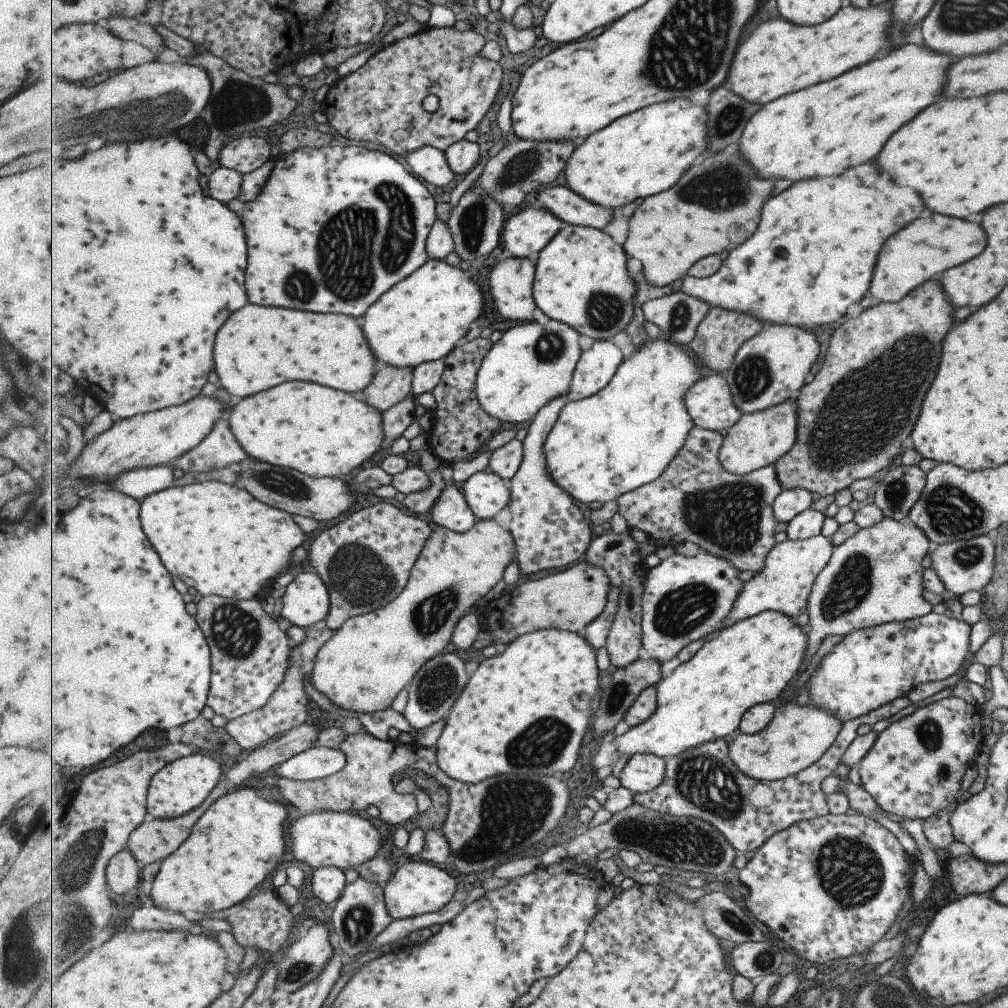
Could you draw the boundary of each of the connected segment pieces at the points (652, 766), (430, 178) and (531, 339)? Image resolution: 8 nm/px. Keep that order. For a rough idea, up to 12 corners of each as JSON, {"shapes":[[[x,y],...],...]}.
{"shapes":[[[649,753],[630,758],[619,776],[635,794],[663,784],[666,759]],[[431,145],[407,155],[412,171],[430,187],[457,176],[445,151]],[[517,323],[485,356],[481,406],[507,426],[569,394],[580,332]]]}

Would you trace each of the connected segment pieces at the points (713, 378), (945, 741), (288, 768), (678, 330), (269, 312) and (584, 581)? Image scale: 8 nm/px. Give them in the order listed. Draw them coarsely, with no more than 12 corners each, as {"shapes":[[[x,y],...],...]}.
{"shapes":[[[720,373],[688,395],[697,427],[719,432],[740,422],[732,386]],[[931,701],[857,764],[883,812],[956,802],[983,740],[978,706]],[[313,747],[282,764],[291,780],[317,780],[346,764],[341,748]],[[674,292],[644,304],[647,321],[689,344],[713,306]],[[247,304],[217,336],[236,400],[376,378],[360,320]],[[585,560],[487,606],[494,651],[543,629],[583,633],[612,580]]]}

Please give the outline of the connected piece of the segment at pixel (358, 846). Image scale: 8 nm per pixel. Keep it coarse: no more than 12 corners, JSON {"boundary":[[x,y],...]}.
{"boundary":[[351,811],[290,823],[292,855],[315,870],[357,870],[385,839]]}

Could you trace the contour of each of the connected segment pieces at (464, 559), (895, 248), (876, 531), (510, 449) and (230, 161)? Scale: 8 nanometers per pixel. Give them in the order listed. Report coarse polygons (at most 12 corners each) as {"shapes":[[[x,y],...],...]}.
{"shapes":[[[438,526],[408,587],[317,654],[313,685],[391,707],[516,558],[511,531]],[[929,214],[885,240],[873,298],[901,300],[977,256],[977,224]],[[907,519],[835,546],[809,592],[817,642],[929,614]],[[511,440],[492,453],[491,470],[507,482],[524,462],[524,441]],[[261,136],[229,142],[218,158],[243,175],[263,168],[271,146]]]}

